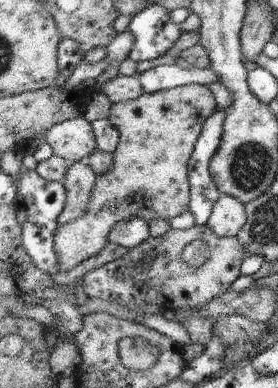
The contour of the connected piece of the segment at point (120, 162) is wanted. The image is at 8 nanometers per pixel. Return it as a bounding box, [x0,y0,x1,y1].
[56,84,215,272]

